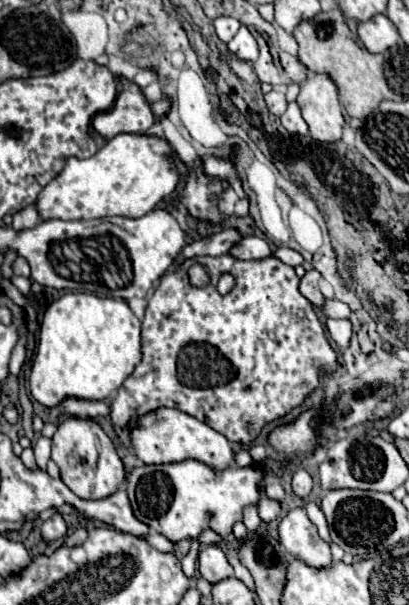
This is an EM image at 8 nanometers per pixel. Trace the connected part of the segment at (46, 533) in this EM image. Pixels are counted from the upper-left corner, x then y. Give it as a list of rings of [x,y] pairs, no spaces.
[[[55,513],[51,519],[43,521],[43,525],[41,525],[41,535],[49,543],[65,537],[65,531],[67,531],[67,525],[65,525],[65,521],[63,521],[63,517],[59,513]]]

